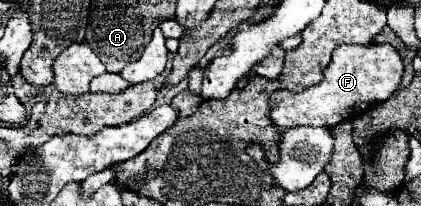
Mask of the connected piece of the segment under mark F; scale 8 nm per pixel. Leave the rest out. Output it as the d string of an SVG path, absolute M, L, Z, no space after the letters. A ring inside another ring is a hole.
M390 44L372 46L340 46L334 50L330 66L324 70L320 84L302 92L276 90L270 96L270 118L278 128L294 126L326 126L332 128L342 120L360 116L364 110L384 102L400 86L402 58Z

